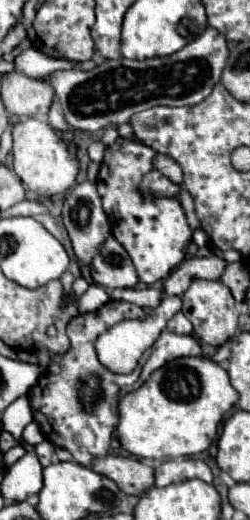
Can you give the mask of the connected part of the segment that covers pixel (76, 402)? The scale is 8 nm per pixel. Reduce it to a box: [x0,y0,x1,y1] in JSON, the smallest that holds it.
[29,300,201,466]

